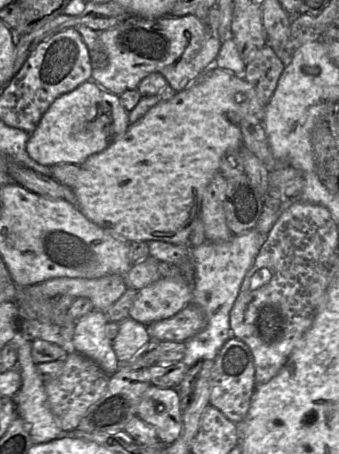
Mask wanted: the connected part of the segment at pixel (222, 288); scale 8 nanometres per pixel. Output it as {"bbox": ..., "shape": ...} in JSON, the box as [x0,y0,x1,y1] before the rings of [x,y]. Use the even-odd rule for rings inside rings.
{"bbox":[183,227,268,368],"shape":[[[256,227],[244,233],[233,235],[221,243],[205,241],[192,250],[192,283],[194,281],[193,301],[202,308],[206,326],[195,336],[186,340],[183,363],[192,368],[201,360],[215,360],[221,348],[233,337],[230,328],[230,312],[240,292],[242,282],[255,262],[268,234],[261,233]]]}

